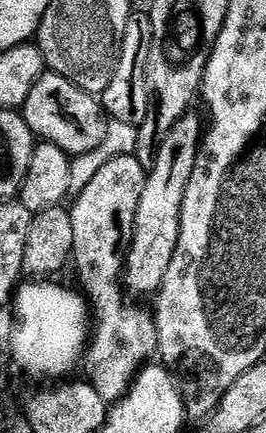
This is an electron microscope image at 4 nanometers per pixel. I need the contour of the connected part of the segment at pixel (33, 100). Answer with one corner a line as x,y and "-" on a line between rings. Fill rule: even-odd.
45,72
39,76
20,113
35,139
56,144
71,156
92,152
106,140
108,115
103,110
101,101
72,84
72,80
53,72

